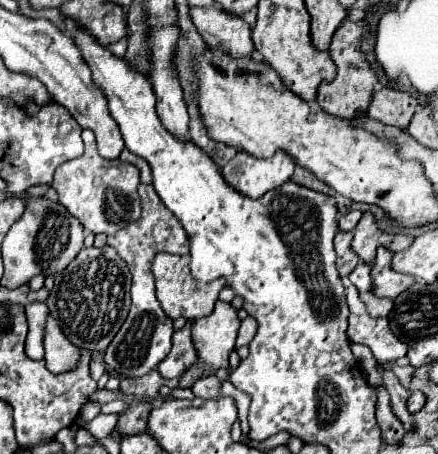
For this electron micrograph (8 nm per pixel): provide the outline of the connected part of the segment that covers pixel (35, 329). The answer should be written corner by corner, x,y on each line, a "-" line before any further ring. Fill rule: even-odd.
32,301
24,309
26,309
28,325
30,325
30,331
28,331
28,337
26,337
26,355
30,355
28,353
28,339
42,343
42,323
46,321
48,307
42,301

